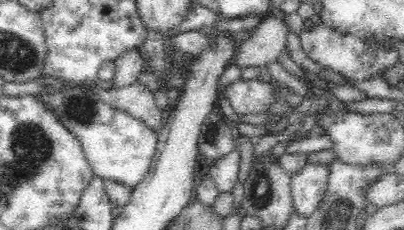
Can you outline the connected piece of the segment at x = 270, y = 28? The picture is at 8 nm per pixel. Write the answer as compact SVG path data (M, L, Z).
M275 16L261 19L247 37L239 40L233 62L240 67L261 67L277 61L287 49L289 33L286 20Z

